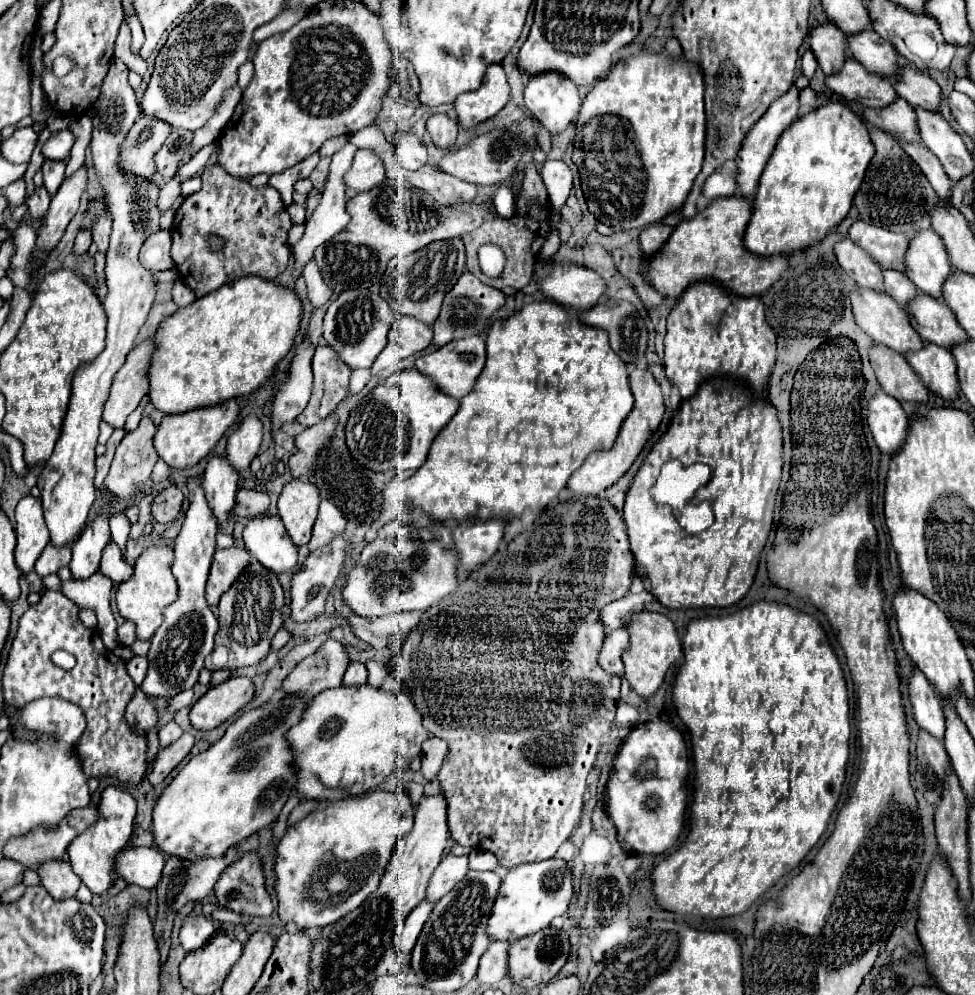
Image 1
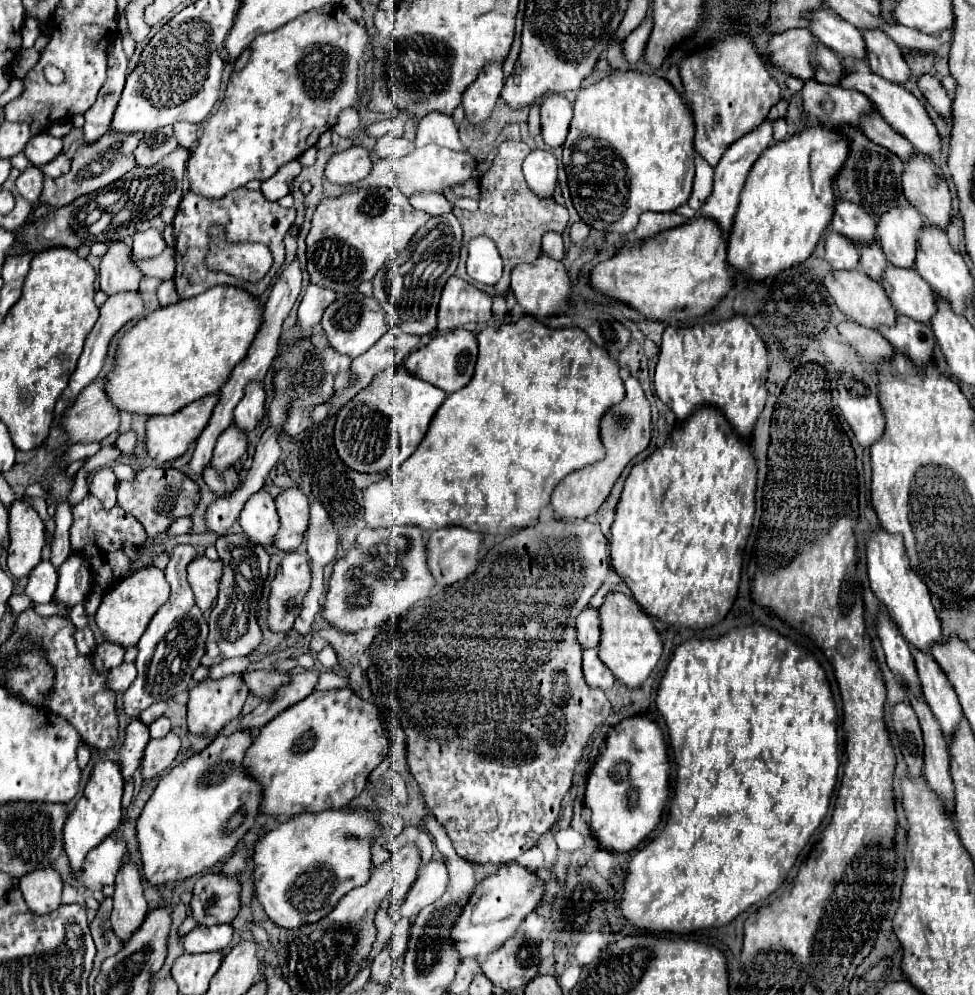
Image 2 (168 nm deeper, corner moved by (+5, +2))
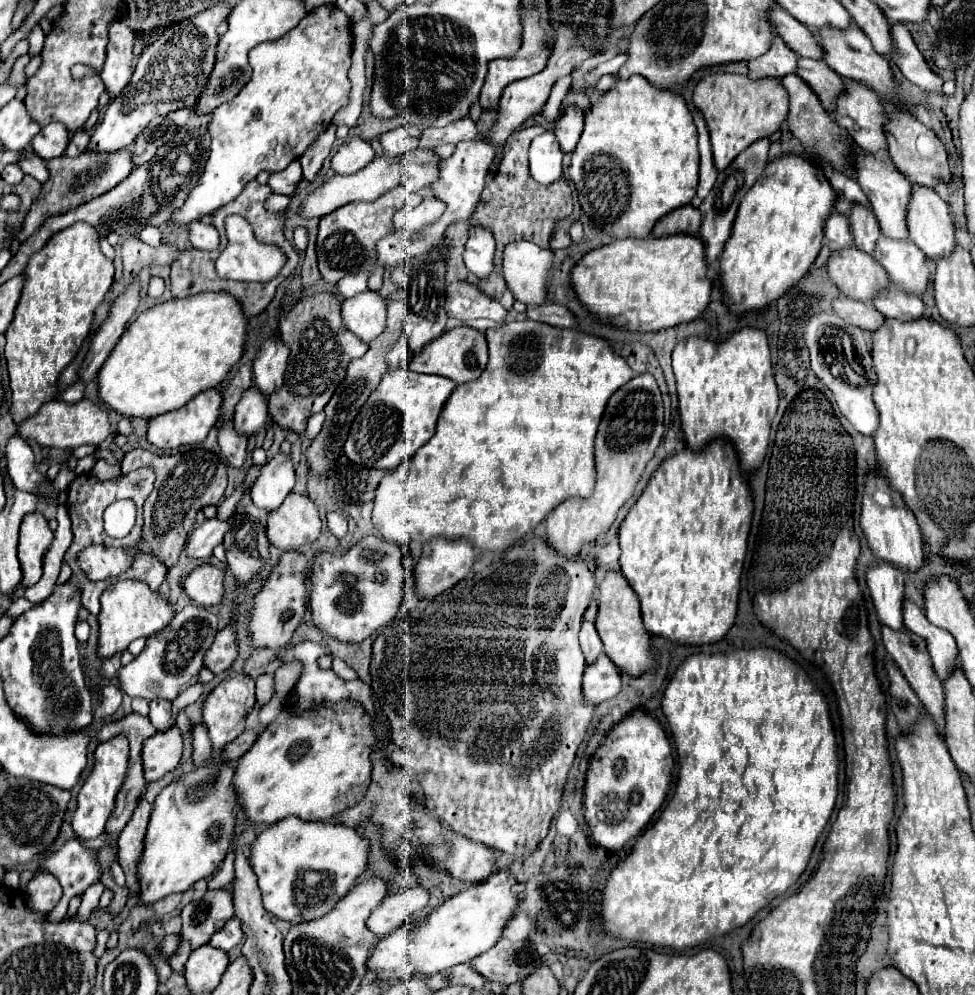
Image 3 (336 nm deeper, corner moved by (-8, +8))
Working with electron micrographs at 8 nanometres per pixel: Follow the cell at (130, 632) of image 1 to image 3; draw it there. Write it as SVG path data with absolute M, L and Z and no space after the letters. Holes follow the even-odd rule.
M115 654L115 656L111 656L109 660L105 660L101 664L101 674L103 674L103 678L113 680L117 676L119 668L121 668L121 654Z

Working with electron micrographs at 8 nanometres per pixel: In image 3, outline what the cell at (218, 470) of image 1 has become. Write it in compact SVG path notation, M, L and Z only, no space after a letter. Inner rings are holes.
M255 386L247 388L247 392L243 392L239 404L235 406L235 430L245 436L251 436L259 430L265 428L267 424L267 398L255 390Z

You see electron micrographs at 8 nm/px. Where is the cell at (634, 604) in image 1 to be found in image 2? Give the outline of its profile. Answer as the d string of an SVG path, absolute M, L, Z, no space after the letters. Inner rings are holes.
M586 608L578 618L576 618L576 628L578 628L578 640L582 648L594 648L600 642L600 624L598 624L598 608Z

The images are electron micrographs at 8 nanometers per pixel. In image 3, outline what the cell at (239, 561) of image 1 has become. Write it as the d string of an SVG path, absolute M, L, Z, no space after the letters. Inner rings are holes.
M201 564L187 576L183 590L197 606L211 608L223 598L223 578L225 570L211 564Z

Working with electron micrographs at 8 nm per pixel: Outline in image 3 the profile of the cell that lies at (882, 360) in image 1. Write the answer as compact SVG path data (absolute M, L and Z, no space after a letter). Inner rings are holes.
M839 296L833 302L835 314L839 314L843 320L847 320L853 326L859 326L863 330L877 330L883 324L883 316L873 308L873 304L863 304L857 300L851 300L847 296Z

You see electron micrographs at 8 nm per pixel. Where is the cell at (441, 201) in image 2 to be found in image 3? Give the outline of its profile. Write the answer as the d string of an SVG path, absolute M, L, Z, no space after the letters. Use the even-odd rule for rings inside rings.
M423 198L423 202L409 212L407 226L411 230L421 230L421 228L433 224L441 216L443 210L445 210L445 206L443 206L441 200L437 200L437 198Z

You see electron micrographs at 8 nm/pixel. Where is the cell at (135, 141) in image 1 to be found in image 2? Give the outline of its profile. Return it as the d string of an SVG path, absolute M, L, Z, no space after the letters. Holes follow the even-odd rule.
M108 132L104 138L100 138L96 144L82 146L72 160L72 168L68 174L52 180L44 180L44 190L40 196L42 204L50 206L66 206L72 200L76 200L82 194L92 194L96 190L106 188L108 184L124 178L130 170L134 170L138 164L134 162L134 146L138 146L138 140L142 140L144 134L114 134Z

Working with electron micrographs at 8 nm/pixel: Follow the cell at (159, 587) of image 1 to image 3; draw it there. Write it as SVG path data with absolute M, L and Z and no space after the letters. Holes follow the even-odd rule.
M117 580L115 584L107 586L101 594L101 612L97 616L99 622L99 646L97 654L99 658L107 660L109 656L115 656L117 652L125 652L127 646L135 638L147 638L155 632L159 632L163 626L171 622L175 616L173 606L159 596L159 592L153 592L147 584L141 580Z

